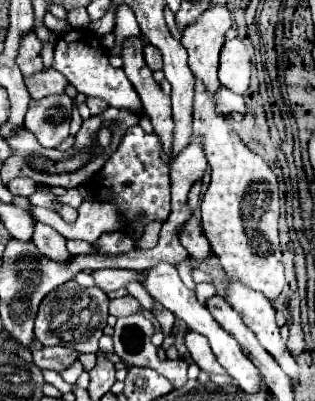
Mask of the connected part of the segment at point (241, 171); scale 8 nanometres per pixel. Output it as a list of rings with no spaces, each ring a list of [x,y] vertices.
[[[196,78],[192,106],[192,136],[202,138],[202,148],[212,168],[212,180],[202,198],[202,230],[208,236],[222,268],[234,280],[262,292],[270,302],[284,288],[282,244],[278,238],[278,218],[282,192],[270,164],[254,154],[216,110],[216,98]]]

